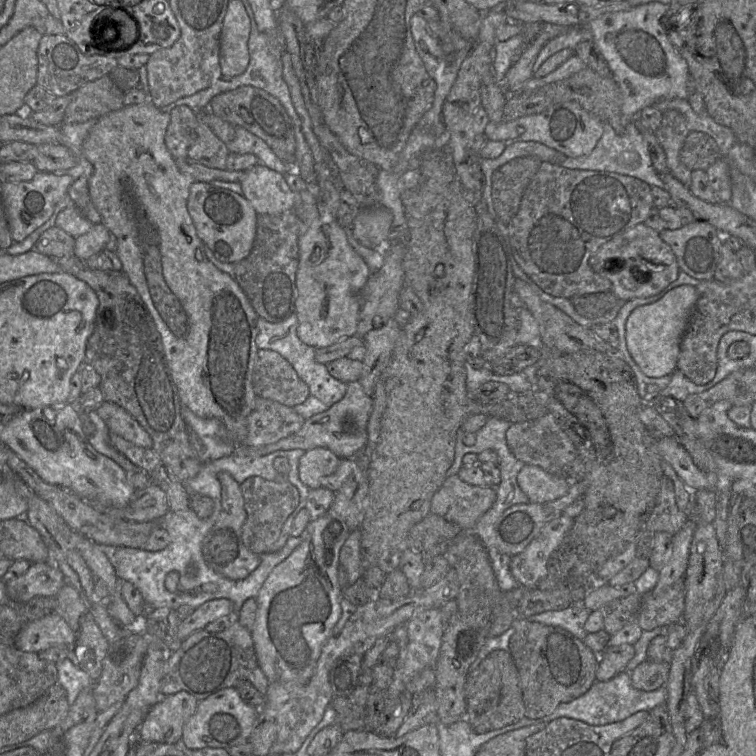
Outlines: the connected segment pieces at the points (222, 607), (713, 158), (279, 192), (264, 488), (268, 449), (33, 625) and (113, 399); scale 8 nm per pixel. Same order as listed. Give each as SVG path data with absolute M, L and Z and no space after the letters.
M214 599L207 601L181 620L177 630L177 638L184 640L190 634L204 629L208 623L229 615L235 615L234 606L230 600Z
M691 130L681 148L680 159L690 171L706 171L721 158L719 147L712 136Z
M263 165L246 170L240 181L243 196L258 215L294 211L297 196L290 188L284 174Z
M250 477L239 485L246 511L246 519L241 529L243 544L251 552L263 555L270 551L280 535L283 524L296 509L299 492L290 483L276 483L260 477Z
M359 380L347 384L344 397L328 407L326 411L313 415L305 420L301 429L295 434L280 441L259 448L250 448L238 445L232 455L264 456L279 450L309 450L313 448L326 448L340 459L355 458L367 443L367 426L372 410L372 396L365 393Z
M52 613L27 621L16 636L14 646L21 651L38 654L54 646L68 647L75 639L76 635L66 621Z
M74 256L53 260L62 272L88 284L98 297L84 366L92 367L99 374L104 401L122 407L145 429L153 441L151 449L160 456L167 470L185 484L197 475L203 463L191 446L190 433L181 416L178 389L166 363L160 334L139 293L122 271L92 270L85 261Z

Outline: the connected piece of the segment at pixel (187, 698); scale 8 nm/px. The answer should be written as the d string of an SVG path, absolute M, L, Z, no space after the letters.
M179 691L172 695L162 696L149 710L138 728L138 741L175 744L181 739L184 723L196 711L198 702L193 695L186 691Z

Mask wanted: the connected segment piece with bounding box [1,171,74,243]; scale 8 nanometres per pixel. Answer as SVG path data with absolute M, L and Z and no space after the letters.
M38 171L29 181L3 183L1 195L10 234L15 243L22 242L49 220L57 203L67 194L73 181L73 178L65 173Z

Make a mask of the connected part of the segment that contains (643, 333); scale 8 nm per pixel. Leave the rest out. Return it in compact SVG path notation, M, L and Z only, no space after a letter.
M681 285L658 301L639 306L629 315L625 326L626 346L632 359L648 377L671 375L677 369L680 343L694 312L698 294L694 286Z

